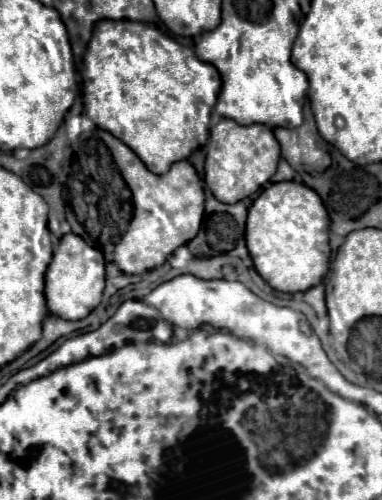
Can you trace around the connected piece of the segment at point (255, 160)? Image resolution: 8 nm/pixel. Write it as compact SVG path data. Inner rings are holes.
M223 118L211 128L211 144L207 146L205 184L219 202L235 204L255 194L275 174L279 162L279 142L263 124L241 126L235 120Z

